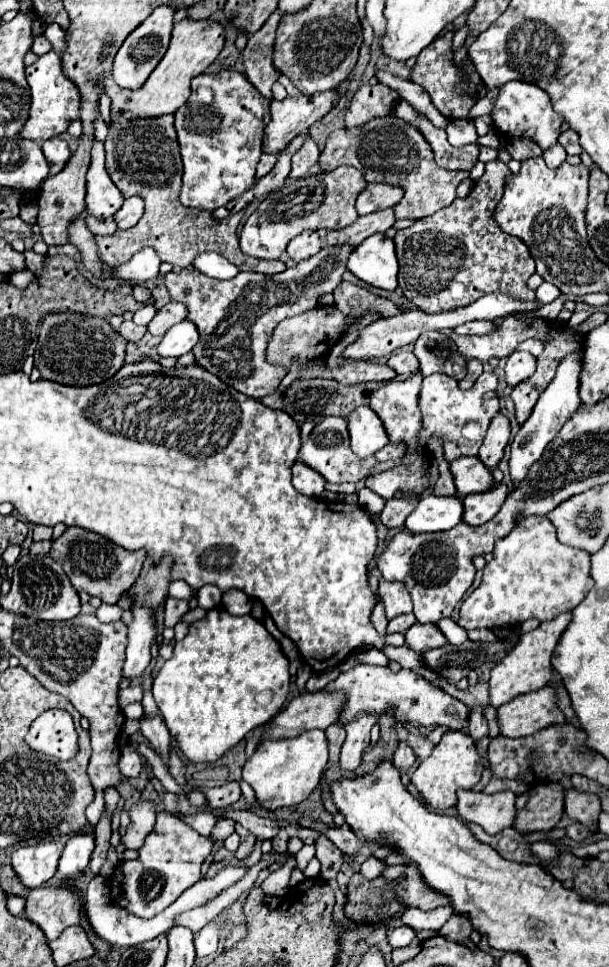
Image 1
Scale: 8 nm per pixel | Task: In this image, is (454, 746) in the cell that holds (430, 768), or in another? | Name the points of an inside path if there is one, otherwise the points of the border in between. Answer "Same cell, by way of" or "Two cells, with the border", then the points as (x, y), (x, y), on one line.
Same cell, by way of (442, 756)

